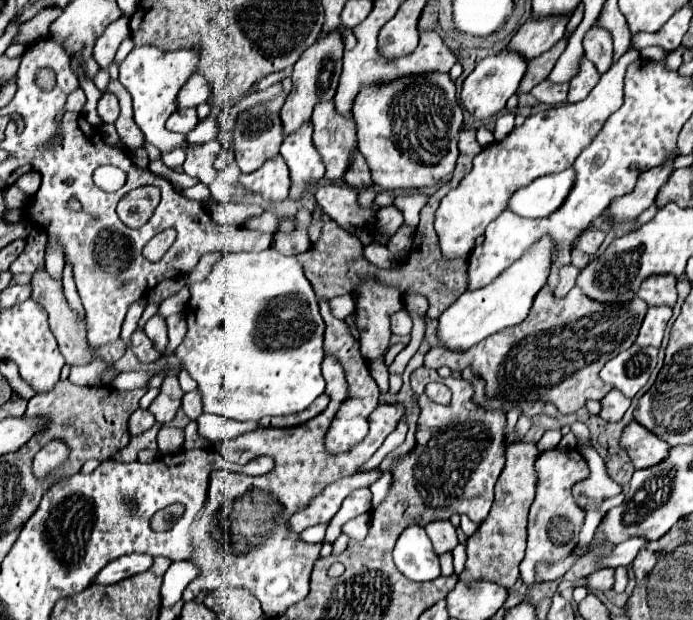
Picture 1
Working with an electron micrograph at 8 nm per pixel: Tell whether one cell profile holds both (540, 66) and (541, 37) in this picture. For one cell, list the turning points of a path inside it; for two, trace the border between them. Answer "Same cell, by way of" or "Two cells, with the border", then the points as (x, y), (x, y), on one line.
Two cells, with the border (528, 62), (546, 53), (553, 45), (564, 39)

